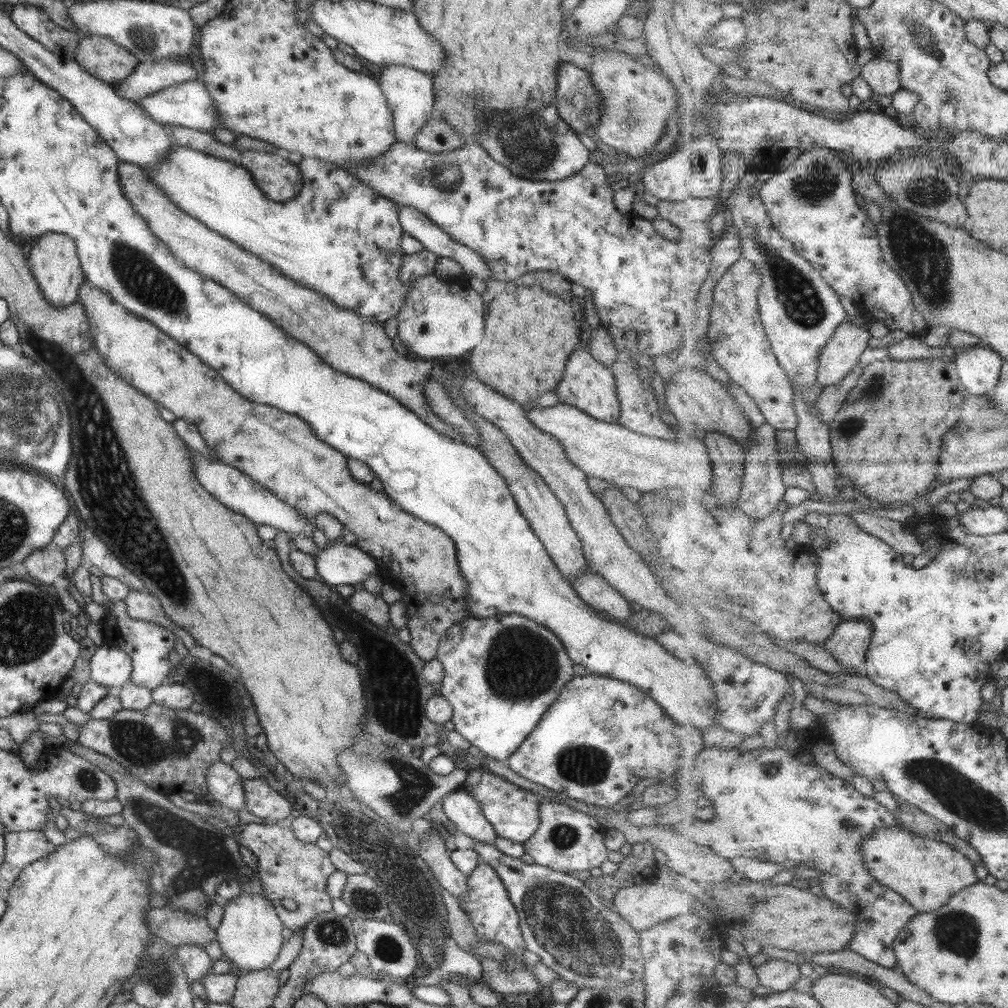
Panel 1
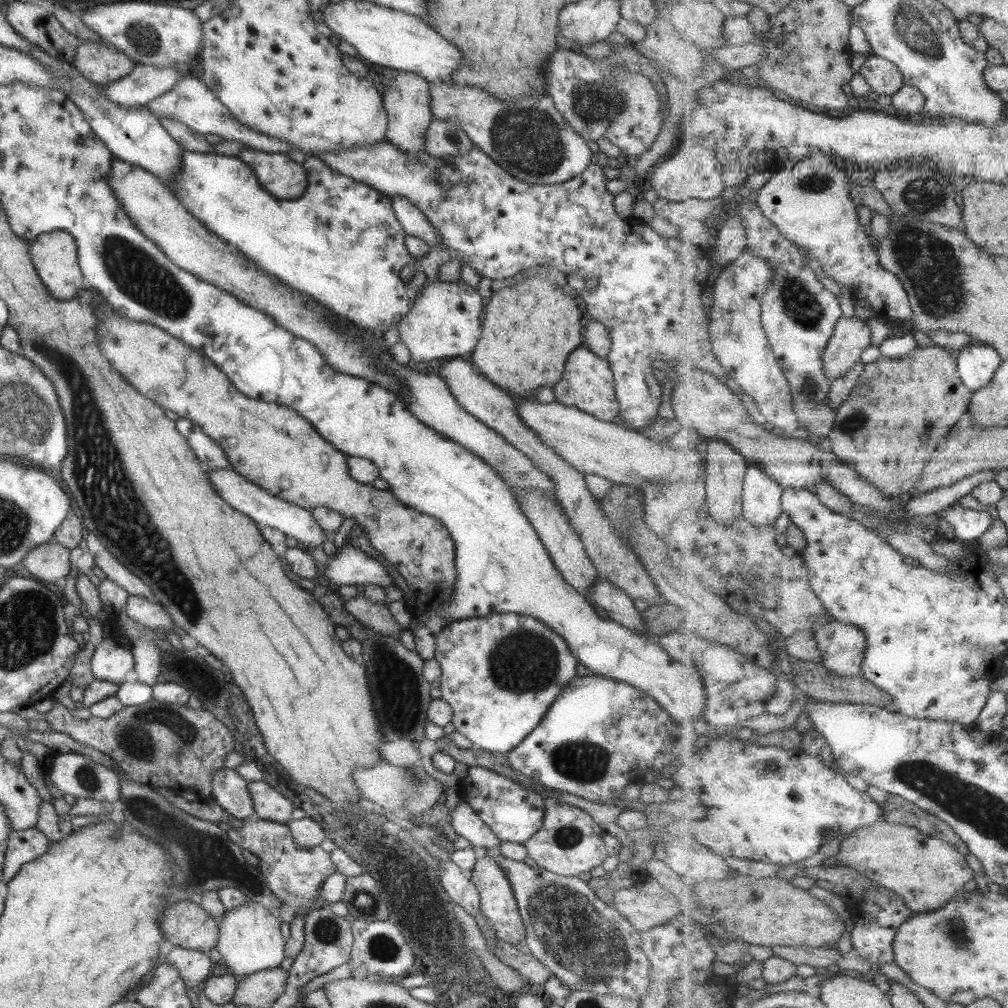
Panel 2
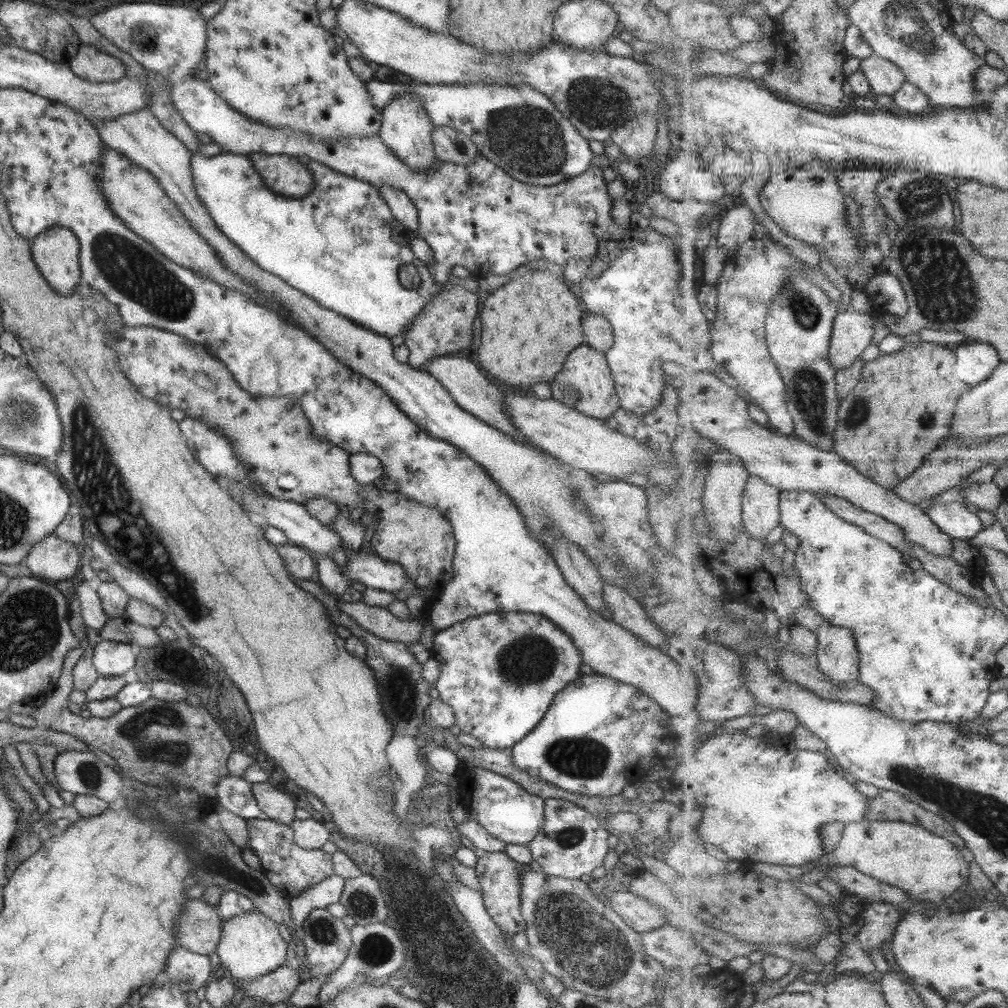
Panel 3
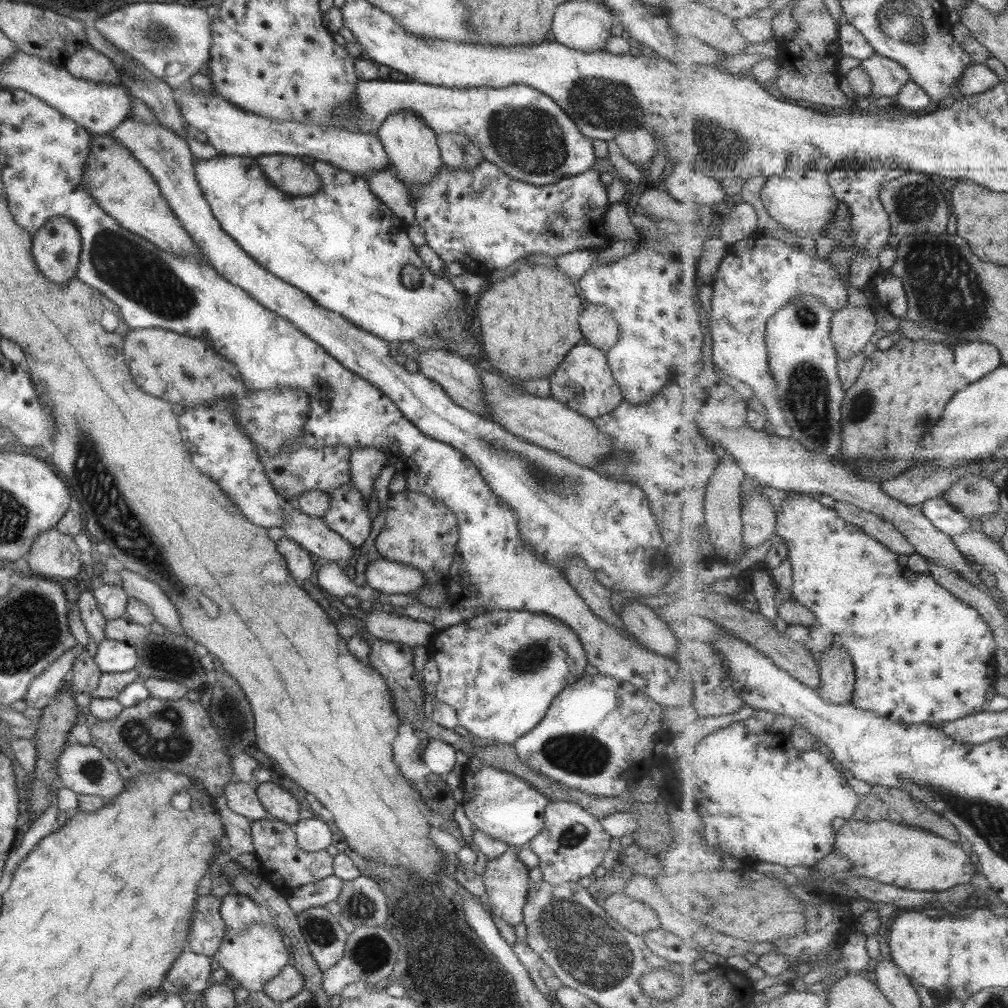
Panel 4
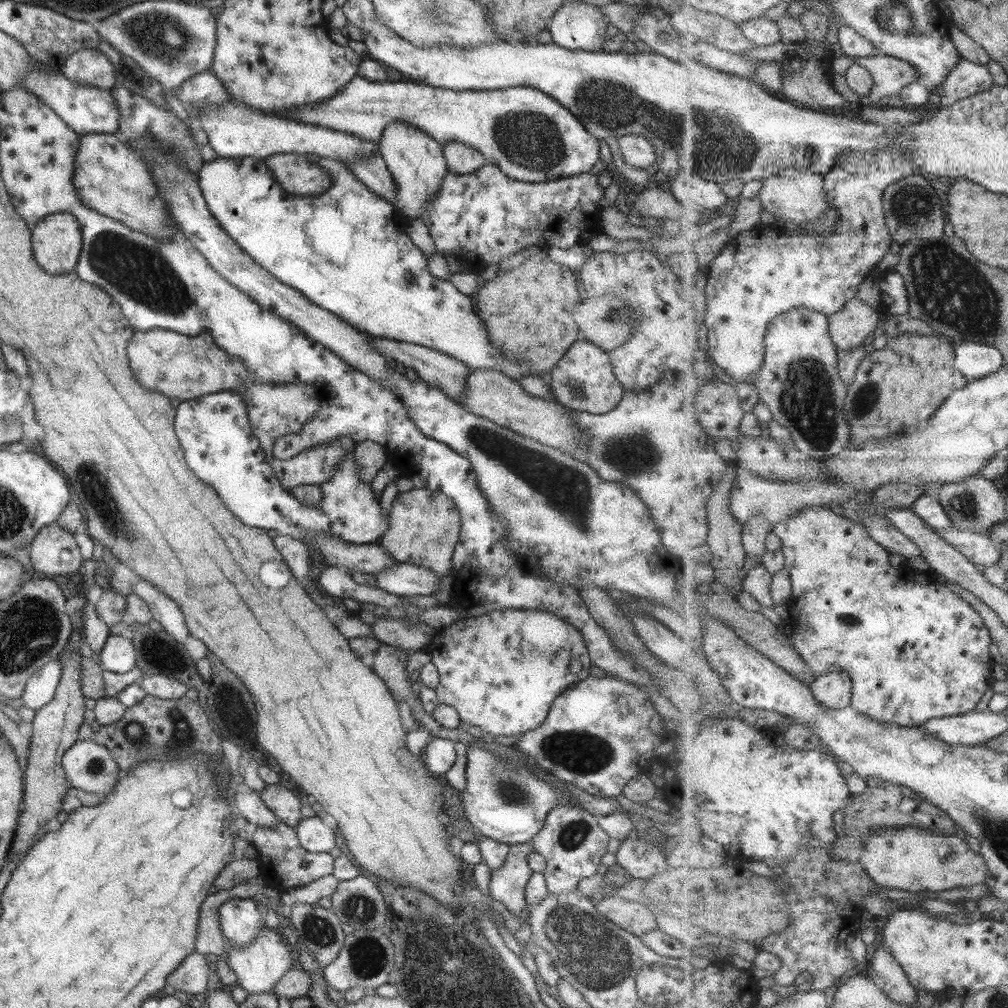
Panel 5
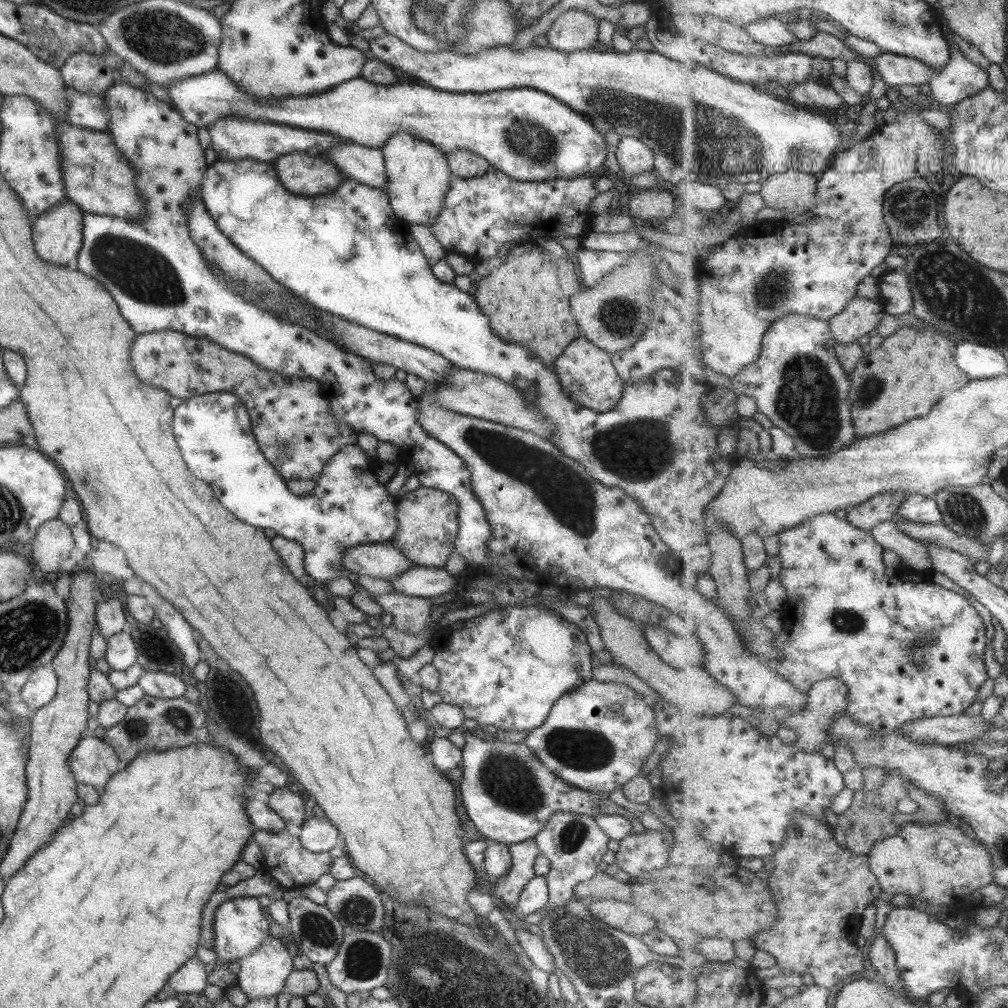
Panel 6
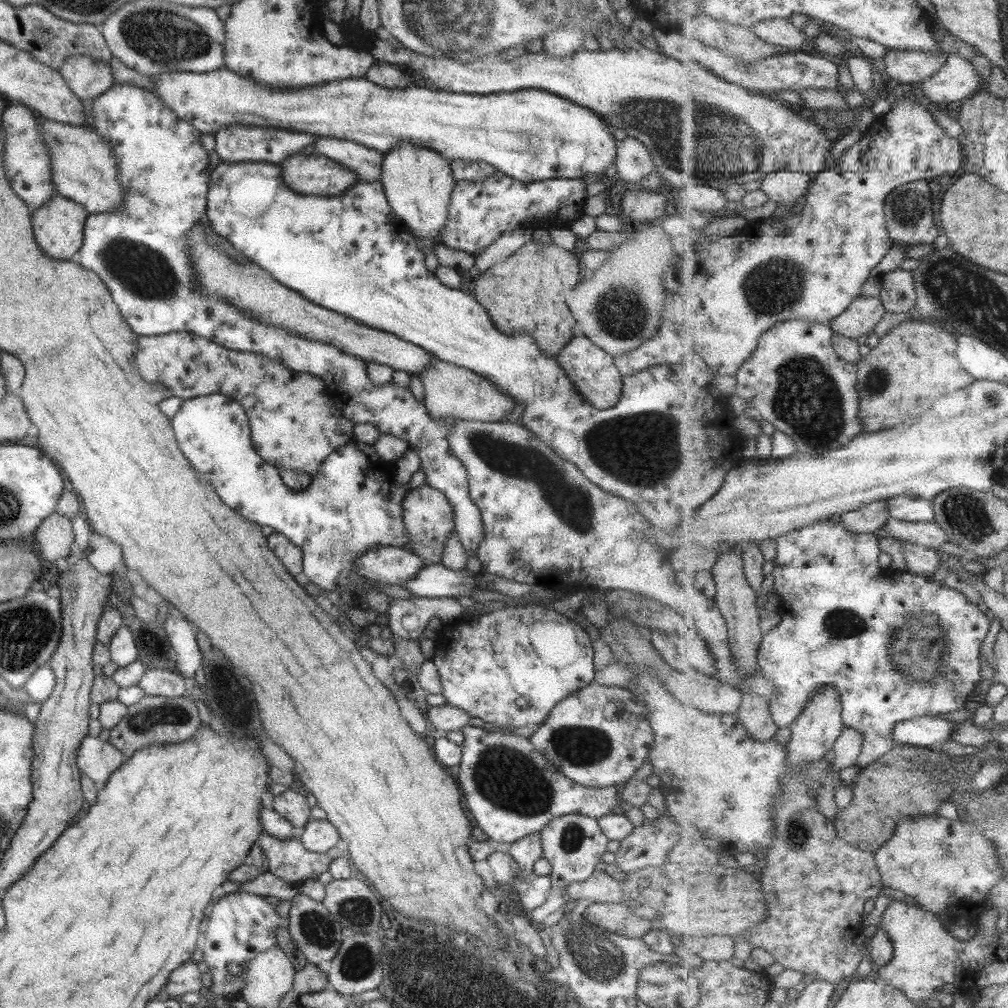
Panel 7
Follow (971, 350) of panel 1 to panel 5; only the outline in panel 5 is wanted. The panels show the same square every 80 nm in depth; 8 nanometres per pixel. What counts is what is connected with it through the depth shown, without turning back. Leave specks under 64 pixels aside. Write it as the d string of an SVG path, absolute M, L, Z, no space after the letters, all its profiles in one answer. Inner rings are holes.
M963 342L956 346L956 367L971 382L1001 371L1005 362L995 346Z

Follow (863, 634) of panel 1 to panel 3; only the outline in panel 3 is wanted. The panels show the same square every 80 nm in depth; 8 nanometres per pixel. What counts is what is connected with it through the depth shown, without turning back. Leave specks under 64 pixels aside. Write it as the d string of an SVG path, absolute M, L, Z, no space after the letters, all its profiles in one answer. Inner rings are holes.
M803 607L794 616L797 625L804 626L815 632L818 638L817 662L821 670L834 684L848 684L860 676L860 652L853 630L843 626L833 626L825 616L813 607Z

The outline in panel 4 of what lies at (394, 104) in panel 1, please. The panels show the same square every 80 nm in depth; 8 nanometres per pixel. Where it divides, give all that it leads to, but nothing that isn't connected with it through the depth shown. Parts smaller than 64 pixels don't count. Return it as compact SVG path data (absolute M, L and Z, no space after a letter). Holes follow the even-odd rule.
M395 110L389 114L375 133L388 158L391 171L404 184L406 195L413 204L415 187L429 182L430 178L433 178L434 174L437 174L444 166L436 143L436 134L427 128L416 114L408 110Z

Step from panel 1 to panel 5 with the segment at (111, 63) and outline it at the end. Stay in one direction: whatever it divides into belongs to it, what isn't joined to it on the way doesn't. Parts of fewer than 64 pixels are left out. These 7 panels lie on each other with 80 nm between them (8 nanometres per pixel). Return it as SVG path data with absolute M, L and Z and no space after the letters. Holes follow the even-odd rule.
M77 50L66 58L59 71L71 82L94 86L99 90L110 89L115 82L112 64L99 50Z

